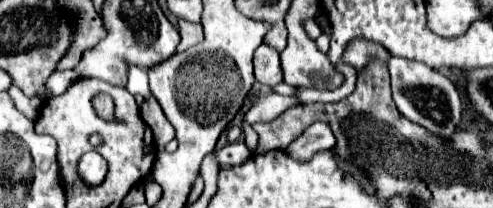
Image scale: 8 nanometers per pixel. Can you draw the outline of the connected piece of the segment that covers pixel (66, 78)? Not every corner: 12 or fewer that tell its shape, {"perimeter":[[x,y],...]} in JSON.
{"perimeter":[[74,71],[52,73],[46,87],[50,91],[40,97],[46,102],[58,97],[68,89],[72,81],[76,81]]}

